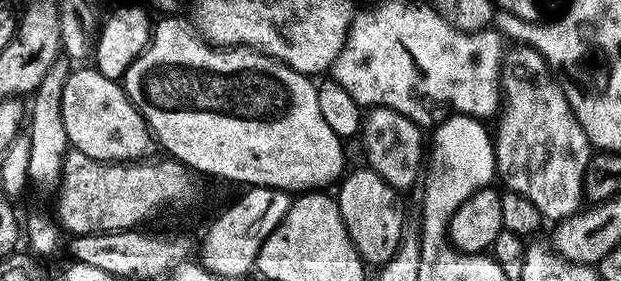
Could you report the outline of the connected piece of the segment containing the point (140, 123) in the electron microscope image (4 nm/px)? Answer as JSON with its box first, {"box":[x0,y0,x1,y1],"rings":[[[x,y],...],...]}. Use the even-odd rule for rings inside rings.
{"box":[61,68,152,162],"rings":[[[95,68],[73,69],[62,92],[61,106],[71,149],[86,152],[86,156],[99,162],[134,162],[151,155],[152,131],[117,79],[102,76]]]}

